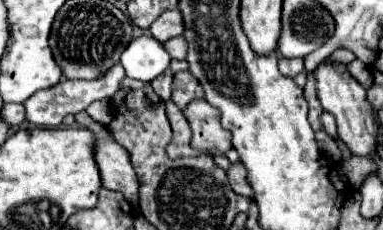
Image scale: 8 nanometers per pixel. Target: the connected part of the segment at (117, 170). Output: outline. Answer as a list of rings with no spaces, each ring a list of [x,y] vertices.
[[[87,111],[77,113],[75,121],[81,127],[89,129],[95,137],[93,151],[95,151],[95,163],[99,167],[103,187],[111,191],[121,191],[125,199],[133,207],[137,207],[139,183],[131,167],[131,155],[127,155],[127,151],[123,151],[123,147],[117,145],[115,139],[111,139],[111,131],[107,131],[107,125],[101,125],[95,119],[91,119]]]

